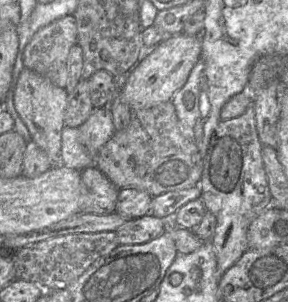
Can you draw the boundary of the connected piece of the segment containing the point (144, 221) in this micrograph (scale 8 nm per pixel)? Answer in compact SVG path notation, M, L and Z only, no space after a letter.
M150 213L127 220L117 229L120 245L144 244L158 238L167 230L167 221Z

